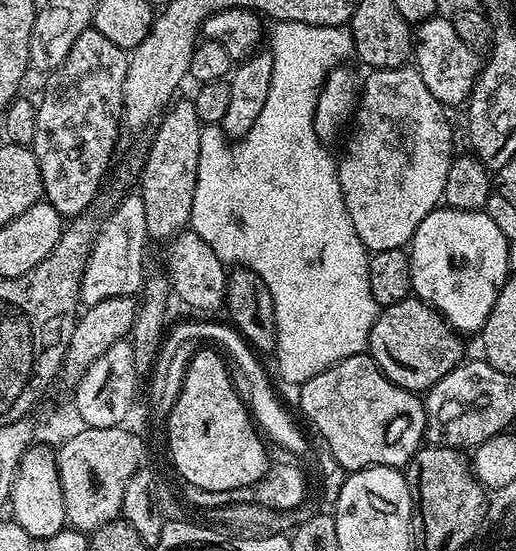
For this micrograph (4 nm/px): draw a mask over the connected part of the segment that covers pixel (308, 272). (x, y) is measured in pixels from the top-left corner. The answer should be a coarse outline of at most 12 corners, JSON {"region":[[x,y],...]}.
{"region":[[273,21],[253,149],[199,139],[189,225],[275,307],[300,387],[369,348],[370,250],[315,135],[336,25]]}

